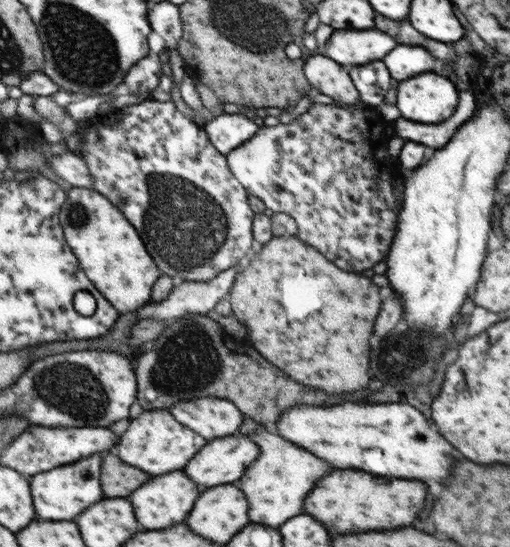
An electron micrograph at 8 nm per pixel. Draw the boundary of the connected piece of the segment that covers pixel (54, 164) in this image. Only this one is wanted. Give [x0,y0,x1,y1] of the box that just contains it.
[50,151,93,188]

